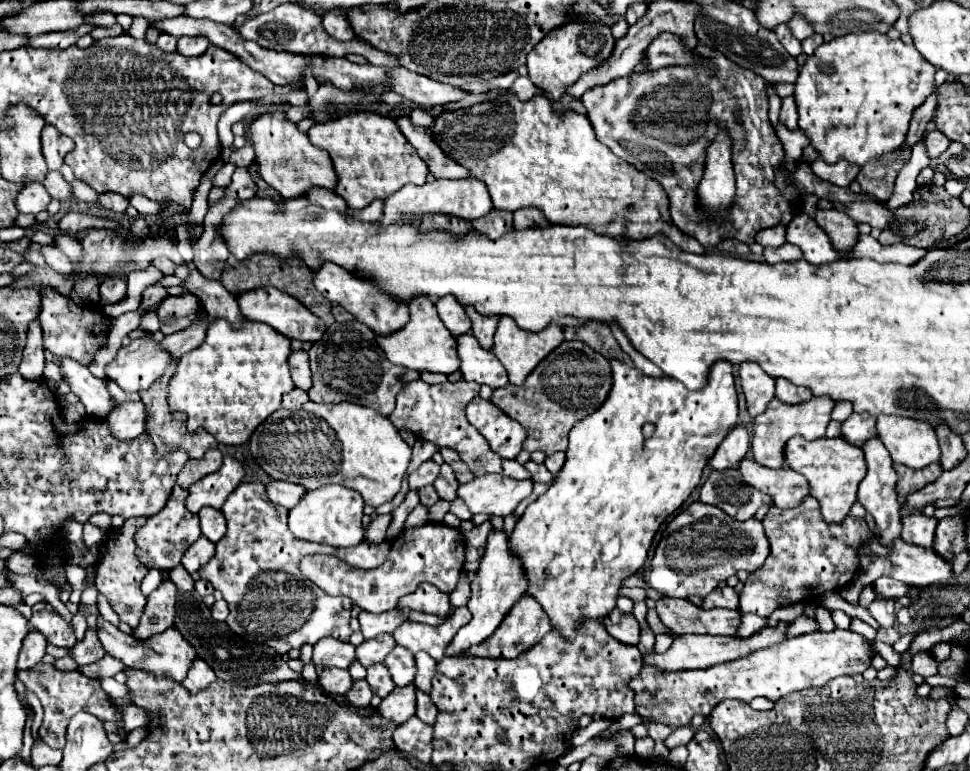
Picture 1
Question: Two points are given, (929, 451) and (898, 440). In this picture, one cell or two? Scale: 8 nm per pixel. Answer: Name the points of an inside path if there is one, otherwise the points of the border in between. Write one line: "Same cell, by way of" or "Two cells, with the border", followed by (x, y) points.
Same cell, by way of (913, 442)

